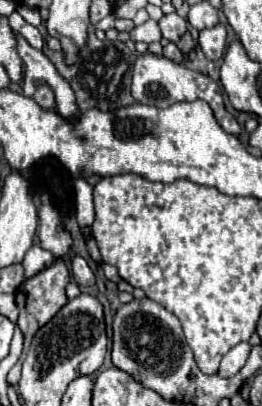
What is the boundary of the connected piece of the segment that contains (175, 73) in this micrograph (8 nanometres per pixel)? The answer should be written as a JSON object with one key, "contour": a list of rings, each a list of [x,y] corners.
{"contour":[[[142,54],[138,56],[136,64],[134,64],[134,78],[132,78],[132,96],[136,102],[140,104],[152,104],[152,106],[160,106],[160,108],[166,108],[170,104],[176,104],[176,102],[194,102],[194,100],[204,100],[210,104],[210,108],[214,110],[214,116],[216,120],[220,122],[220,126],[232,134],[232,136],[240,136],[242,128],[240,124],[236,122],[236,118],[224,108],[224,100],[222,100],[222,92],[220,92],[220,86],[210,78],[210,76],[204,76],[196,70],[190,70],[182,64],[176,64],[164,56],[156,56],[156,54]]]}

